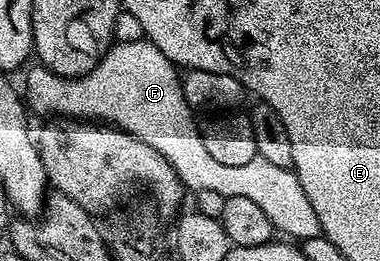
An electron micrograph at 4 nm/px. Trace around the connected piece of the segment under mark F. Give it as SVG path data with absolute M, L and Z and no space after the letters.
M117 41L108 47L99 64L81 78L63 78L45 66L33 66L24 82L24 90L22 86L27 109L33 115L52 114L48 116L111 124L162 152L189 191L209 190L218 192L225 199L246 196L270 216L273 227L284 233L281 235L292 240L321 237L318 215L310 200L306 200L306 192L302 192L295 170L278 168L278 164L270 164L270 160L259 156L250 160L250 164L227 166L218 164L218 160L206 152L197 119L192 119L194 110L183 96L178 67L154 43Z

